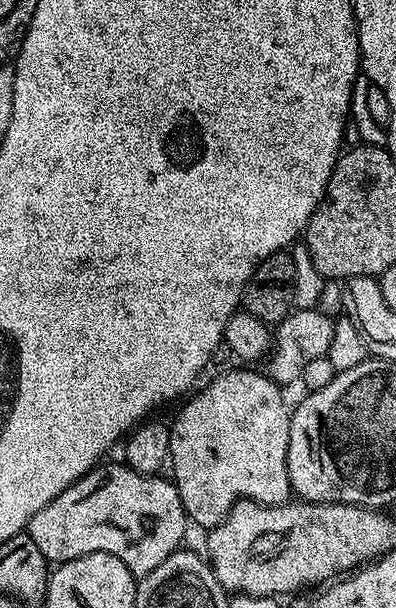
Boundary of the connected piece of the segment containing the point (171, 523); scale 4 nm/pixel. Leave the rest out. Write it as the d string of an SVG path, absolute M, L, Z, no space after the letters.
M104 463L92 468L76 484L69 486L69 490L57 494L57 498L53 498L49 506L41 506L41 510L37 510L37 514L33 514L33 518L27 523L26 535L33 538L37 550L41 550L43 557L52 565L58 566L67 560L76 560L85 554L104 552L113 554L113 558L121 558L132 576L142 578L157 570L157 566L161 566L161 562L165 562L165 558L169 558L182 545L179 543L187 528L189 529L189 521L187 512L183 509L181 494L174 482L166 475L146 476L134 472L126 463L118 463Z

